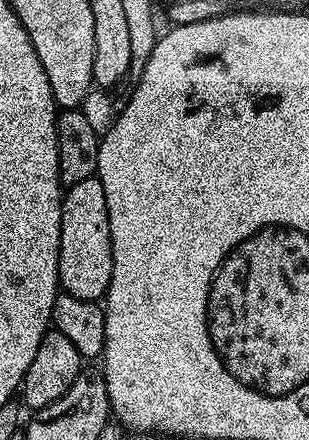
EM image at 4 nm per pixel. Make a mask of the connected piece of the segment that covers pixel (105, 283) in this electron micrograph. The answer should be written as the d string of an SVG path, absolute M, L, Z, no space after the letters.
M96 175L68 186L61 198L61 242L59 243L59 275L60 288L70 293L75 299L87 299L100 302L109 291L111 283L111 227L107 211L107 195L103 195L103 183Z

